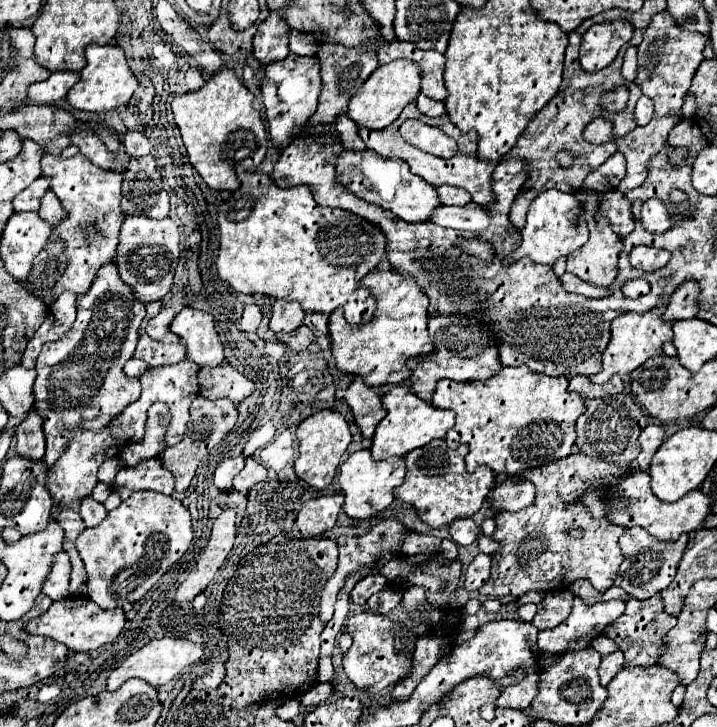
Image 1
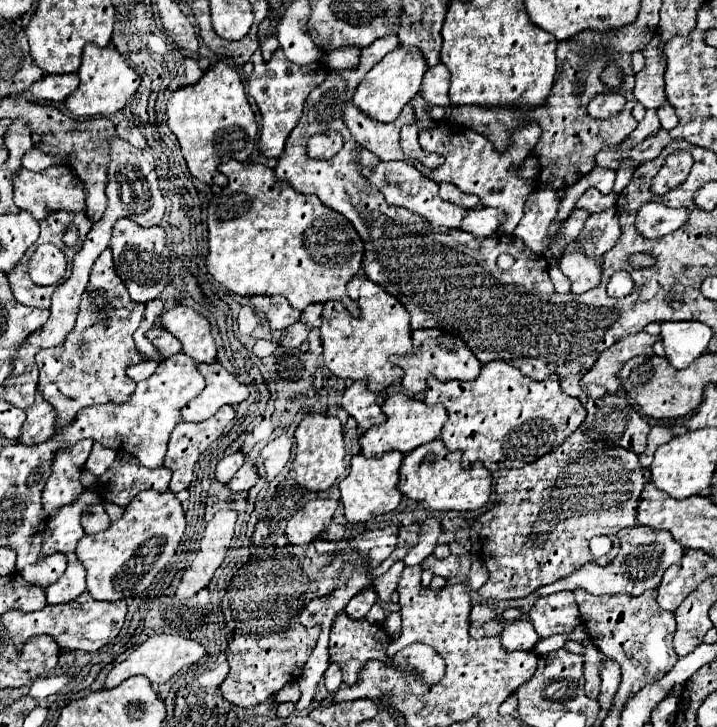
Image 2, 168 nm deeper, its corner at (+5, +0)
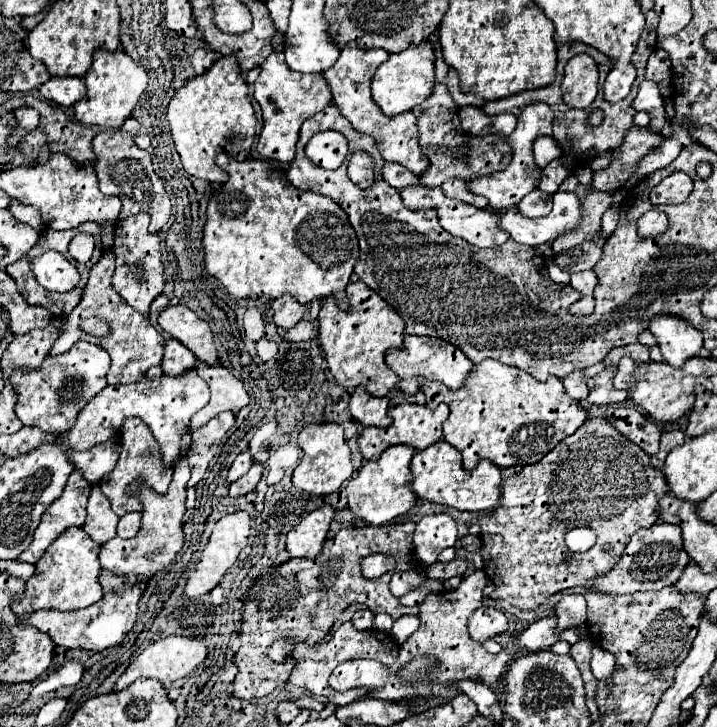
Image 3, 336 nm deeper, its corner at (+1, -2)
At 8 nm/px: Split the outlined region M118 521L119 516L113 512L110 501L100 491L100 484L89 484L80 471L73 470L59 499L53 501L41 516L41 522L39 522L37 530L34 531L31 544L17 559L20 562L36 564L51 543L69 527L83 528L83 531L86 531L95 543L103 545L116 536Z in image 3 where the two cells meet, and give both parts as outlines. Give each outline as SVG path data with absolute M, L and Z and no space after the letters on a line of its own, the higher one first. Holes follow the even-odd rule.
M73 470L64 487L63 493L59 499L53 501L45 513L41 516L41 522L34 531L33 540L26 551L18 556L18 561L30 564L36 564L44 553L47 551L51 543L61 536L69 527L80 527L84 525L86 520L86 508L88 504L88 497L91 494L92 484L89 484L83 474L78 470Z
M92 484L83 531L86 531L95 543L103 545L116 536L118 521L119 516L113 512L110 501L100 491L100 484Z

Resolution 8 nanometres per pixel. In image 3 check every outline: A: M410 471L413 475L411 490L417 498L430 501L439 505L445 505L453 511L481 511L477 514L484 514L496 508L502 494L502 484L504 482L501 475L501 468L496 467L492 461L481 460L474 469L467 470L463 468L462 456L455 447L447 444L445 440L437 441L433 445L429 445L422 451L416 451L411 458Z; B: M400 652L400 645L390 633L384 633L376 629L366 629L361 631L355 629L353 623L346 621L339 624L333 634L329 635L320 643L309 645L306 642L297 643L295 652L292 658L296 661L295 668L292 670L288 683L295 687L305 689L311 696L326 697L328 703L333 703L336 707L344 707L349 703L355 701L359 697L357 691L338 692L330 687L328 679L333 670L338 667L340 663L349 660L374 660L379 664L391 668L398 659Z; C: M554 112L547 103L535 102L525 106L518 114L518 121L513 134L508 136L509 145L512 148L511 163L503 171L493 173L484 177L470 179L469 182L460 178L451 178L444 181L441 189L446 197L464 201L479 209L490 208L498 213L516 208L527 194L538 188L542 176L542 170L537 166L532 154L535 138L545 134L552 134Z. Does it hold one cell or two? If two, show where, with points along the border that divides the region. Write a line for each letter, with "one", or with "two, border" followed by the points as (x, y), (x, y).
A: one
B: one
C: two, border (468, 182), (468, 187), (476, 194), (484, 196), (489, 206)

